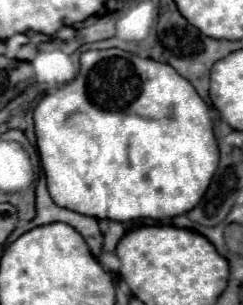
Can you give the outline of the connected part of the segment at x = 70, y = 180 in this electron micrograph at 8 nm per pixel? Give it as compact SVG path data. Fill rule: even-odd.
M110 48L110 50L88 50L80 56L80 62L82 62L82 66L80 66L78 76L72 82L68 82L66 86L58 88L54 92L48 92L34 110L38 152L40 152L40 162L42 162L44 174L46 174L48 192L50 192L52 200L58 206L74 210L74 212L94 216L94 218L110 218L110 220L118 220L118 222L128 222L128 220L136 220L136 218L164 220L168 216L174 218L174 216L190 212L204 196L204 192L214 176L214 170L218 166L218 144L214 138L212 118L210 118L206 102L198 96L194 86L190 86L190 82L186 82L186 78L182 78L172 66L166 66L166 64L150 60L150 58L140 58L130 52Z

